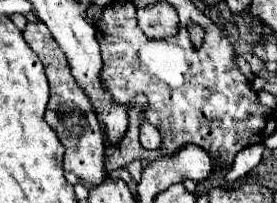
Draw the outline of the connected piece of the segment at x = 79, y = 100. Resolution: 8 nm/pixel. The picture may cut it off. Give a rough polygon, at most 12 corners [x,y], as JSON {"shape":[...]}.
{"shape":[[43,22],[25,42],[51,88],[45,120],[65,146],[65,172],[107,180],[103,132]]}

